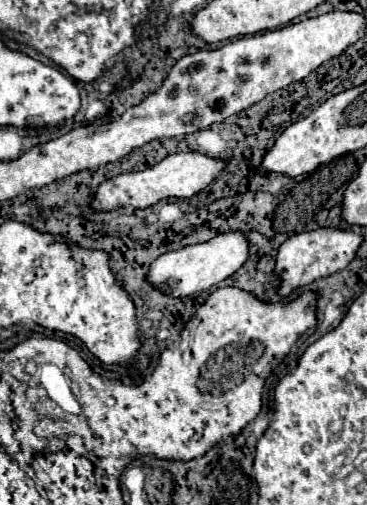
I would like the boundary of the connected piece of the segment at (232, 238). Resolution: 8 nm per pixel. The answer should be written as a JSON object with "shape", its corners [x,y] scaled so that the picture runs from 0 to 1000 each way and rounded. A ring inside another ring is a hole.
{"shape":[[[616,457],[578,469],[572,477],[512,485],[501,493],[436,505],[403,537],[403,556],[425,572],[463,580],[474,588],[534,584],[638,545],[670,521],[670,513],[676,513],[676,469],[659,457]]]}

